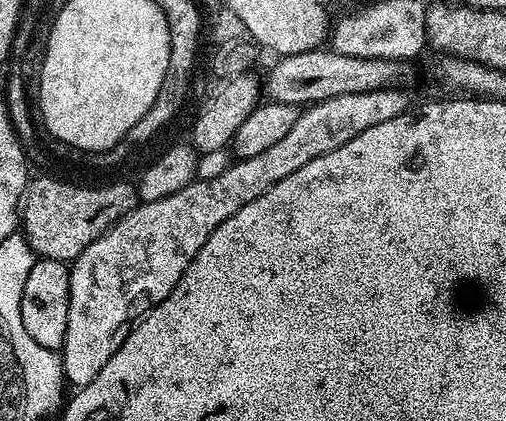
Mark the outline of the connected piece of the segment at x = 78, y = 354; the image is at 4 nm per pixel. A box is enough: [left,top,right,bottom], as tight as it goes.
[60,89,407,388]

